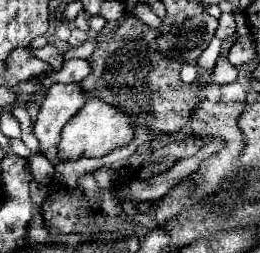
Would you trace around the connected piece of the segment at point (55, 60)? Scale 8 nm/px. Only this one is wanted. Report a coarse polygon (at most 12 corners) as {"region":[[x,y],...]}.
{"region":[[54,45],[30,51],[42,61],[52,63],[54,70],[64,59]]}

